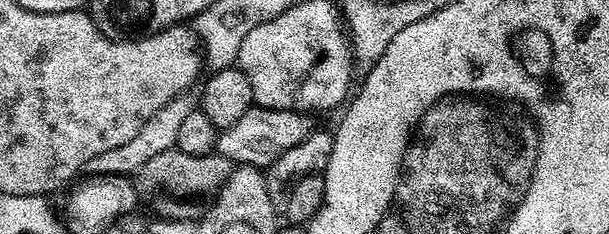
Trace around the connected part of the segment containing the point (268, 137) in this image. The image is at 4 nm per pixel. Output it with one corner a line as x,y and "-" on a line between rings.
253,105
249,111
242,113
234,125
223,128
216,137
215,154
226,157
234,165
259,167
267,169
271,163
278,161
286,149
294,149
298,141
306,141
306,137
314,130
313,116
302,111
279,111

